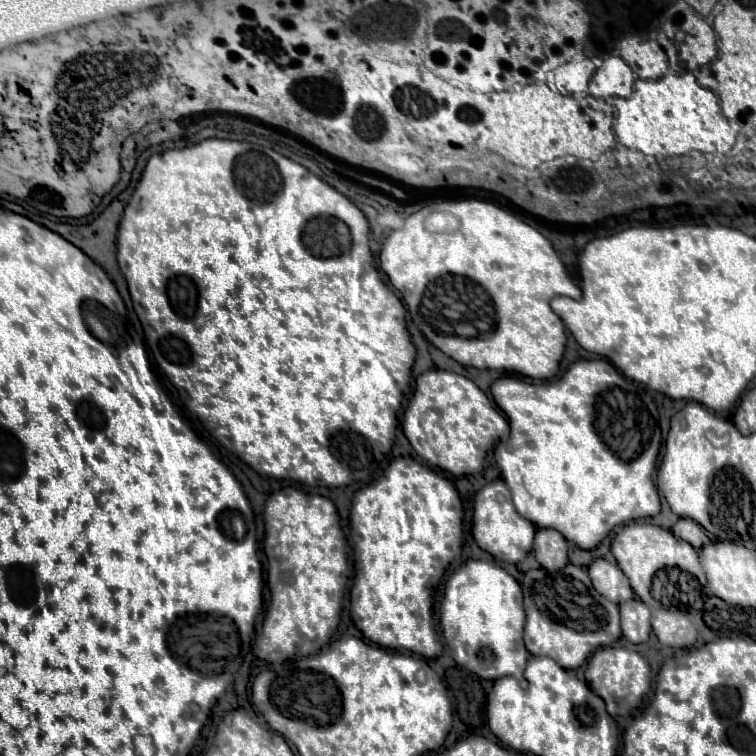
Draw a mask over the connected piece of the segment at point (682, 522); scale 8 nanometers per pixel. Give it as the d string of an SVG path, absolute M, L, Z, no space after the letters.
M679 519L679 521L671 527L671 531L673 531L675 537L679 537L679 539L691 543L695 549L703 547L703 545L709 541L705 529L703 529L699 523L695 523L693 519Z

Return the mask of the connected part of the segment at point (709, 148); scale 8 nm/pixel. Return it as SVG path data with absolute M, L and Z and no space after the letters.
M667 73L655 81L637 79L629 99L611 99L615 107L615 135L619 143L645 155L685 155L689 151L727 153L735 143L731 125L721 113L717 95L699 85L693 73Z

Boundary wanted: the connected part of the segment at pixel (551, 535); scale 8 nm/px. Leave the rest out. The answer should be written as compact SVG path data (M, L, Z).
M537 529L533 555L547 571L561 571L567 565L567 539L559 531Z

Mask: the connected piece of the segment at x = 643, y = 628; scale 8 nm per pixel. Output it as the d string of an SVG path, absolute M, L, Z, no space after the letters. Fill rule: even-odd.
M631 599L619 605L621 609L621 629L623 637L631 643L645 643L651 633L649 607L641 599Z

